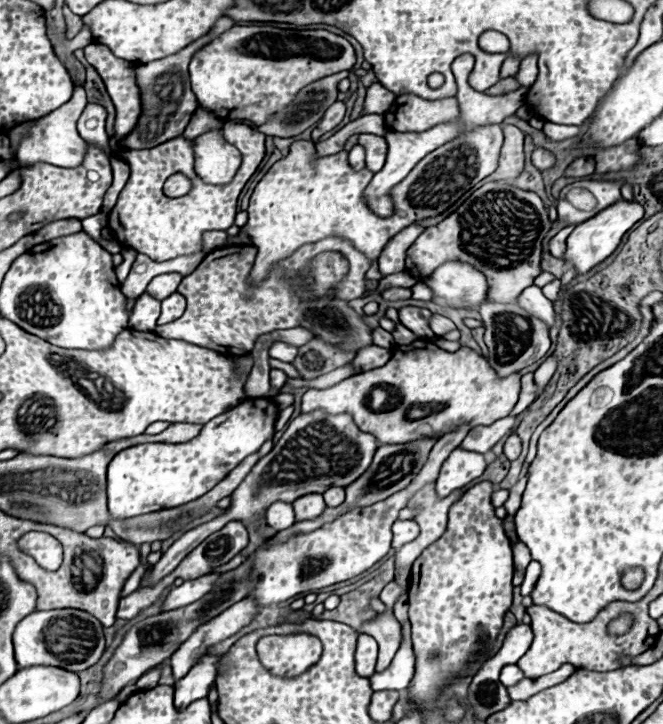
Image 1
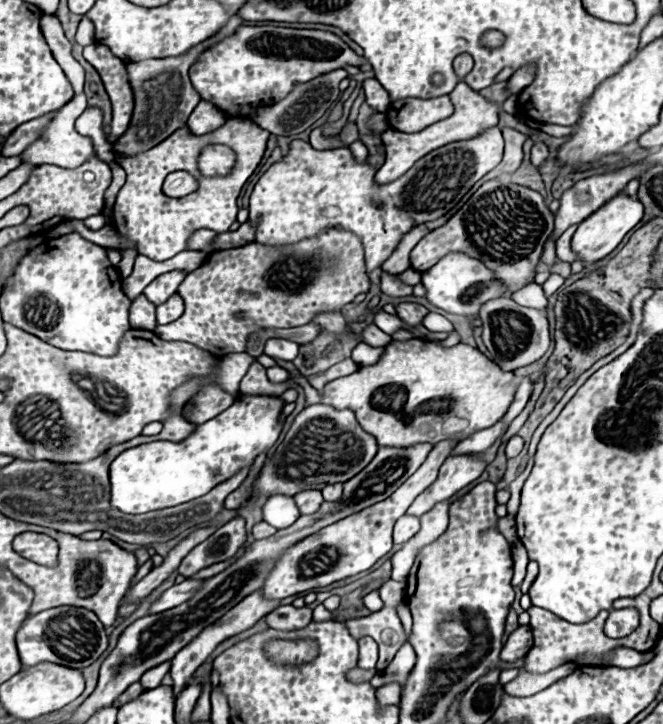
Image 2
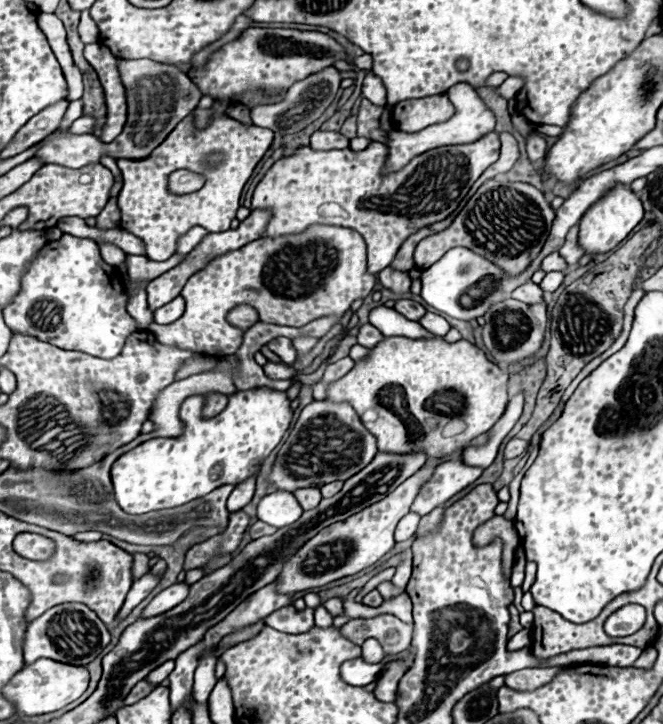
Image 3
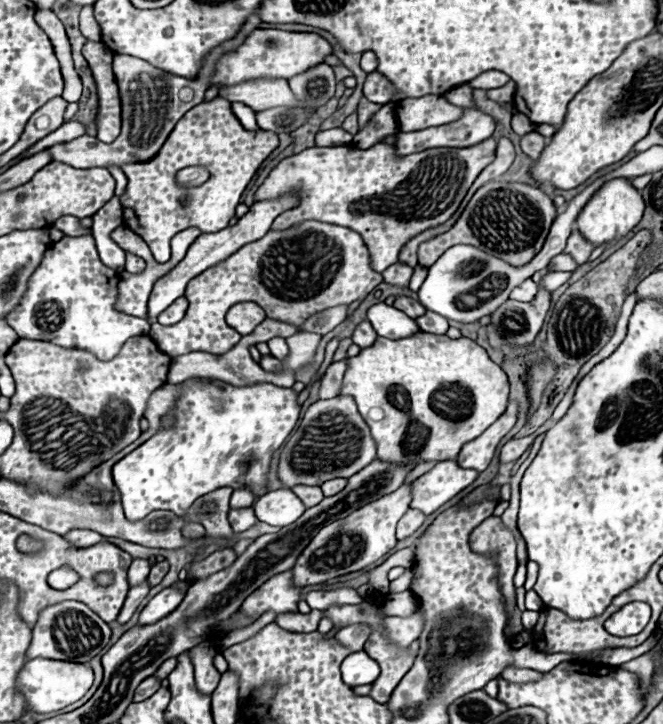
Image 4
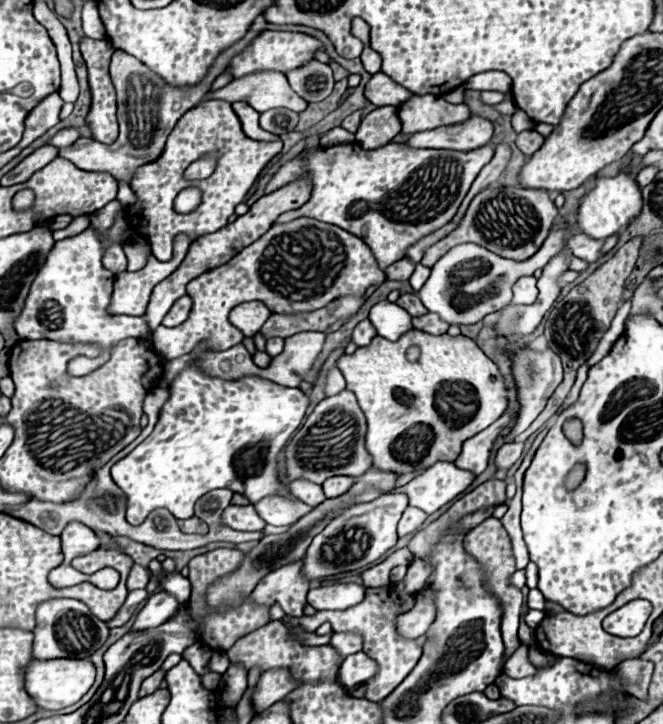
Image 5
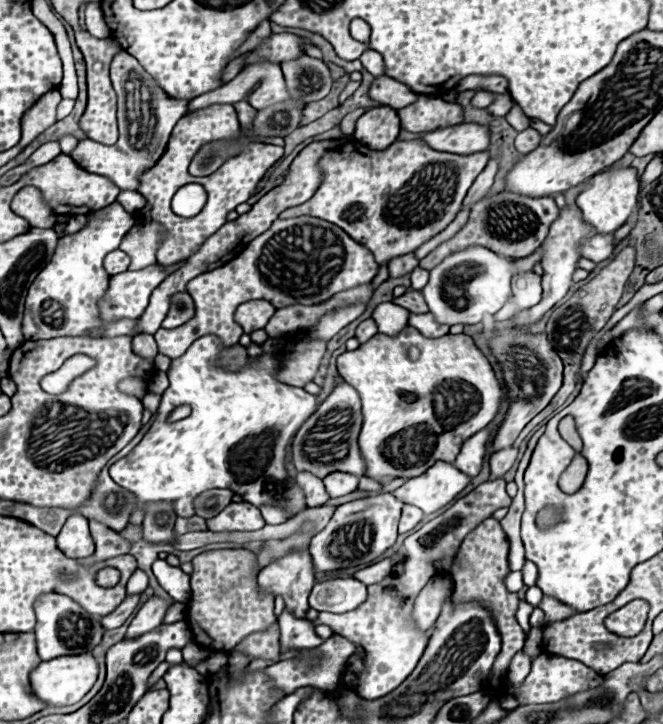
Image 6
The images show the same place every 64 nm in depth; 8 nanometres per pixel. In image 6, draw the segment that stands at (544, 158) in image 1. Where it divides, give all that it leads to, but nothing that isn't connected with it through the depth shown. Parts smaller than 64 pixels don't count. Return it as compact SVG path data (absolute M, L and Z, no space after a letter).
M526 128L526 130L518 132L518 136L516 136L516 150L522 154L528 154L540 144L540 140L542 140L542 136L534 128Z

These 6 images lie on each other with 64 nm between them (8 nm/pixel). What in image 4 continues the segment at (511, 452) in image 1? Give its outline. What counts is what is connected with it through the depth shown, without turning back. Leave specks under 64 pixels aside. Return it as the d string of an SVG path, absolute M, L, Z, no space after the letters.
M512 438L510 442L506 442L506 444L504 444L504 448L502 448L502 452L500 452L500 462L504 464L504 462L518 460L518 458L526 452L526 448L528 448L530 444L532 444L532 440L530 440L530 438L520 438L520 440Z

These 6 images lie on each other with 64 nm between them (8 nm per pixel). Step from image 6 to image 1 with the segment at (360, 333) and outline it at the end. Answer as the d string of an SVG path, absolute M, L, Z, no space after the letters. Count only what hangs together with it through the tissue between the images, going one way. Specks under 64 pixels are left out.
M376 328L376 330L372 332L372 338L374 338L374 344L380 346L380 348L388 348L388 350L390 350L390 348L394 346L392 334L386 332L386 330L382 330L382 328Z

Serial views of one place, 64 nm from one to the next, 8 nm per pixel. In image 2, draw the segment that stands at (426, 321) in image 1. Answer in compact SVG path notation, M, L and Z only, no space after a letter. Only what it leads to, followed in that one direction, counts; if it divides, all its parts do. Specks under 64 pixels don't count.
M398 304L396 306L396 314L398 314L398 318L402 318L402 322L406 322L408 326L422 326L422 320L424 320L424 316L428 314L428 310L424 308L424 306L420 306L420 304Z

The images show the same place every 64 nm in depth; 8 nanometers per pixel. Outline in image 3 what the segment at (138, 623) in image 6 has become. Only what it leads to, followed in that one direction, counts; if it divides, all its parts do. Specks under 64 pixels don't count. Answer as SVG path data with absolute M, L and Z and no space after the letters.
M180 582L180 584L174 584L166 590L162 590L142 612L142 618L152 618L152 616L158 616L158 614L164 614L168 610L172 610L174 606L178 606L180 602L186 600L188 596L188 590L190 586L186 582Z

